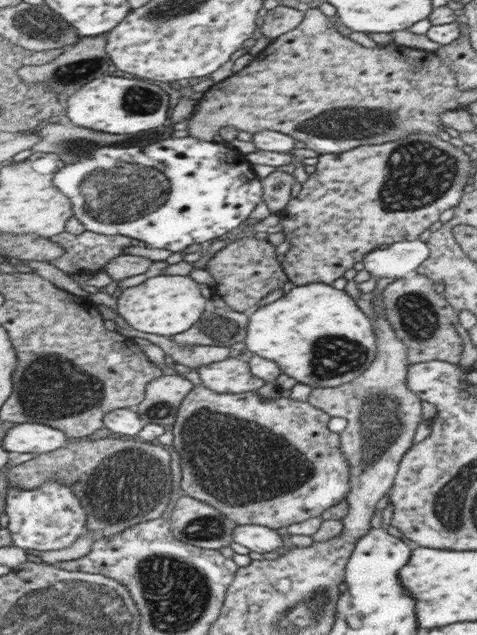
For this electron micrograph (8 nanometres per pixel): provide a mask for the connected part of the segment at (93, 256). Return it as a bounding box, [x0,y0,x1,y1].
[50,230,145,274]

